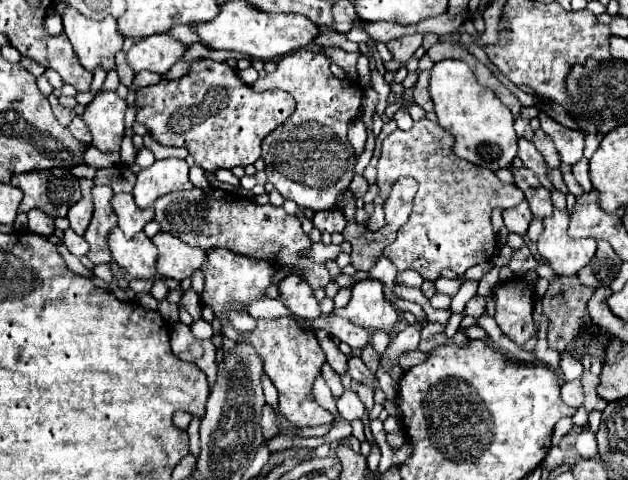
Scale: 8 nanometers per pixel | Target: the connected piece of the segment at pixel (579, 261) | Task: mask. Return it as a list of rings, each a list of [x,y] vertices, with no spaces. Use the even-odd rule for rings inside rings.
[[[553,211],[543,219],[543,233],[537,241],[539,255],[545,257],[557,275],[577,275],[595,255],[595,239],[571,239],[567,235],[569,213]]]

